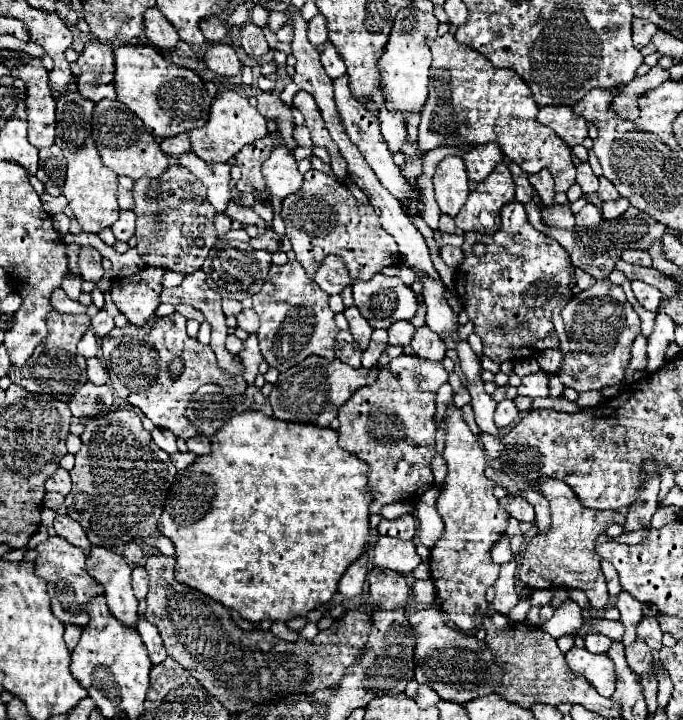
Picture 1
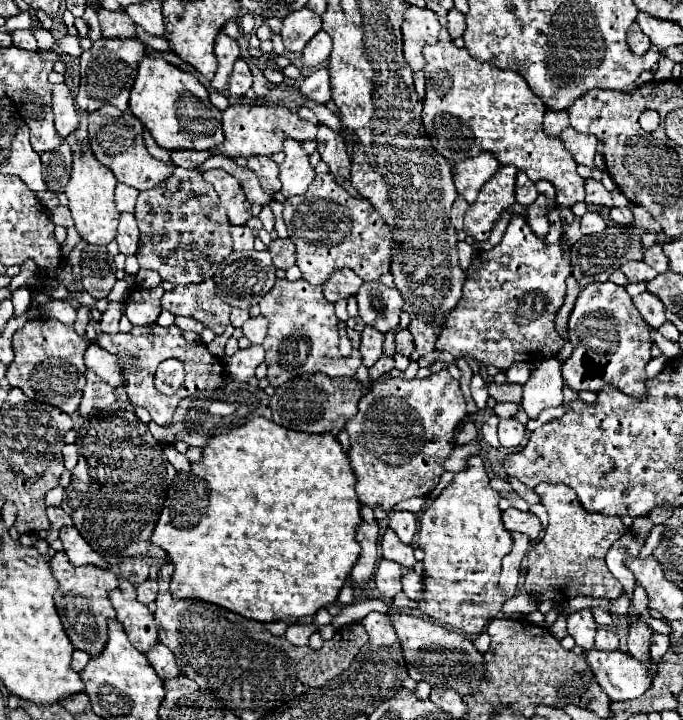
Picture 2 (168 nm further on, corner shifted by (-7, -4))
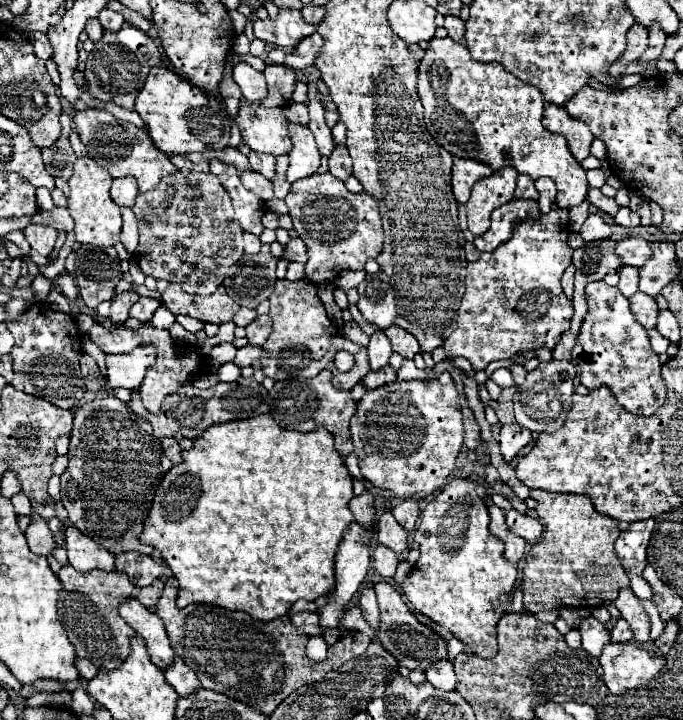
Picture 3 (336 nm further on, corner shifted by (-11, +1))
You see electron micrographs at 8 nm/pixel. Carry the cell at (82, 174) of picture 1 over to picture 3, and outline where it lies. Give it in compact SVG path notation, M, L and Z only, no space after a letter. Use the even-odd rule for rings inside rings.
M83 156L73 166L73 176L69 178L69 196L67 196L67 210L75 220L75 240L79 244L93 244L93 246L115 246L119 242L121 232L121 212L115 202L111 202L109 188L111 176L89 156Z

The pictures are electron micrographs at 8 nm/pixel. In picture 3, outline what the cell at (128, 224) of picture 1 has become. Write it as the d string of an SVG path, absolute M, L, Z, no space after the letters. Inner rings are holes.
M121 208L123 216L123 230L121 230L121 244L127 248L127 252L135 252L137 246L137 218L131 208Z

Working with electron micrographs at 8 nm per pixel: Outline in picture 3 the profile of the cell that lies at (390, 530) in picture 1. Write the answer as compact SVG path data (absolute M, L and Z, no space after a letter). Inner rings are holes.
M409 498L409 500L401 500L399 504L395 504L395 508L391 510L391 514L395 516L395 520L407 530L411 532L417 524L417 518L419 518L419 504L417 500Z

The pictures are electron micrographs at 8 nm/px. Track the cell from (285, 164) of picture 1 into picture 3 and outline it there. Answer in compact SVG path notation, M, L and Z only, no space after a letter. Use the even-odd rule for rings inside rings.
M291 124L289 134L291 134L291 140L293 140L293 150L289 152L287 180L295 182L295 180L299 180L303 176L311 176L319 170L321 154L317 150L313 134L307 126Z

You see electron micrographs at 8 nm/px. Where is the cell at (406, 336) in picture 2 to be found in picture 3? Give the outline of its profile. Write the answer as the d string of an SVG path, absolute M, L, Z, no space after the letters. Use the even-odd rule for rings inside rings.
M399 326L387 328L387 330L385 330L385 336L389 338L393 350L395 350L397 354L401 354L403 358L409 358L409 360L411 360L415 354L421 352L415 336L411 336L407 330L403 330L403 328L399 328Z

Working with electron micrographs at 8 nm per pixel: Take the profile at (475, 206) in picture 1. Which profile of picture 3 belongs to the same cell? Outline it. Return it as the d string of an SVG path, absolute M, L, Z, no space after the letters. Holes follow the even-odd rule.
M503 168L473 186L471 198L465 204L469 232L473 236L481 236L483 232L487 232L491 212L513 198L517 176L519 172L515 168Z

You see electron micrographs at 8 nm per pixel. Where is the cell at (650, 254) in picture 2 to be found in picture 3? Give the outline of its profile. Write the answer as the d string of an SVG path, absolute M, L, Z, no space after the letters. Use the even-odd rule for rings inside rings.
M629 238L621 240L615 246L615 254L621 258L623 266L643 266L651 258L649 242L643 238Z

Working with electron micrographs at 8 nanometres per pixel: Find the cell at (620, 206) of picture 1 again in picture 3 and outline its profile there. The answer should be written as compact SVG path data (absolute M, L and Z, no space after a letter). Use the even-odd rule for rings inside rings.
M619 208L615 216L615 224L619 226L639 226L639 214L629 208Z

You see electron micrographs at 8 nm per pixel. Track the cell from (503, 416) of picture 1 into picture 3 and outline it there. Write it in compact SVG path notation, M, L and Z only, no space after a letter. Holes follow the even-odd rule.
M519 424L501 426L499 446L501 446L501 454L505 462L511 462L529 442L531 442L531 432L521 428Z

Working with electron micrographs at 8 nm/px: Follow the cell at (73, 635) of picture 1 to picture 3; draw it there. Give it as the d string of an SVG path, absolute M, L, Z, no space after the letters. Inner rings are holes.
M77 658L77 660L75 660L75 666L77 666L79 674L81 674L85 680L91 680L91 678L95 678L95 674L99 672L99 668L97 668L93 662L85 660L85 658Z

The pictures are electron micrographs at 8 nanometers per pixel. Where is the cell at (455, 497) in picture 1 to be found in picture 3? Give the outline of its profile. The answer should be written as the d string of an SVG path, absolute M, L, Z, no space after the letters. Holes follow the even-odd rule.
M453 478L431 502L425 504L421 524L413 534L413 540L421 546L421 556L401 584L401 592L413 604L415 612L425 614L435 624L451 632L465 644L467 654L475 654L479 658L491 658L497 652L495 626L511 604L511 592L515 590L517 578L517 566L511 566L503 556L505 544L489 532L489 512L485 506L485 496L485 488L481 488L477 482Z

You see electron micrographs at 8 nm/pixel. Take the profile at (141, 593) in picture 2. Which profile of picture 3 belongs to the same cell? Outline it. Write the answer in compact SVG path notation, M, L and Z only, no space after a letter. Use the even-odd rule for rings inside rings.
M155 580L151 586L147 586L147 588L141 588L141 590L139 590L137 600L139 600L143 606L151 608L151 606L155 606L155 604L157 604L157 600L159 600L161 592L163 592L163 582L161 582L161 580Z

